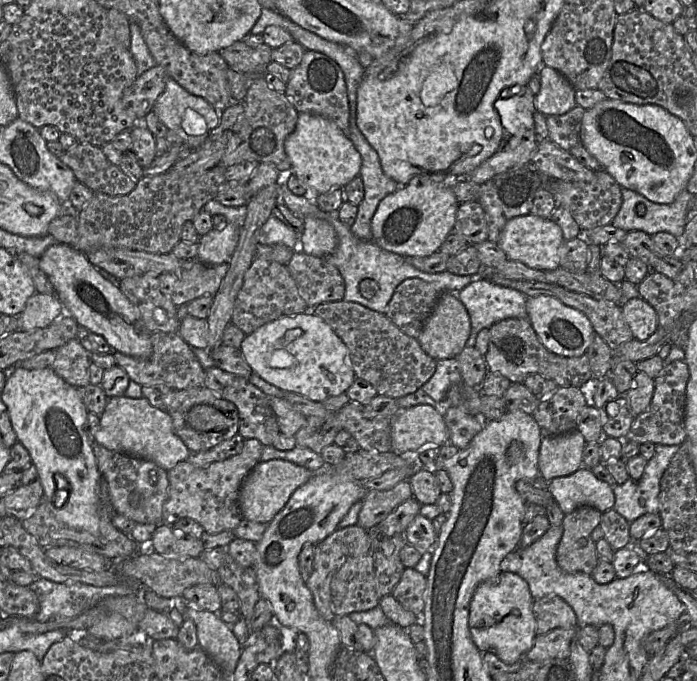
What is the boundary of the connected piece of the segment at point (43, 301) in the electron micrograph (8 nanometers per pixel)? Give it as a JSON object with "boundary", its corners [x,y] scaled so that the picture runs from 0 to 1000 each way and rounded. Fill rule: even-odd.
{"boundary":[[[50,430],[40,438],[26,465],[26,485],[42,486],[70,479],[89,463],[89,445],[80,433]]]}

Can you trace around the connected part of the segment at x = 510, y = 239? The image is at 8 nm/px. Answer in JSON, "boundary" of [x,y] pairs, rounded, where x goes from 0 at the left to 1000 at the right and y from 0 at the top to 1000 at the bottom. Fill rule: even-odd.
{"boundary":[[[760,313],[732,322],[720,336],[713,354],[729,382],[747,385],[763,395],[783,398],[803,392],[805,367],[809,357],[806,338],[801,329]]]}

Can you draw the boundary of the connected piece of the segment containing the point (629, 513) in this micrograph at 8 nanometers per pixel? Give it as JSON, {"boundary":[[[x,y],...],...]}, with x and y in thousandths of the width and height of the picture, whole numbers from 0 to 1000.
{"boundary":[[[943,652],[937,671],[928,677],[924,693],[915,705],[902,700],[894,711],[885,711],[878,717],[882,728],[878,747],[904,768],[924,755],[945,753],[947,705],[973,658],[974,653]]]}

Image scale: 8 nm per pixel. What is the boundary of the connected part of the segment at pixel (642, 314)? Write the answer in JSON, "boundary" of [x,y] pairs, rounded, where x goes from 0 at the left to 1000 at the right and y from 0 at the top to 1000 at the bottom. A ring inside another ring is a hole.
{"boundary":[[[920,436],[905,438],[891,446],[891,457],[912,499],[927,499],[944,482],[944,464],[940,454]]]}

